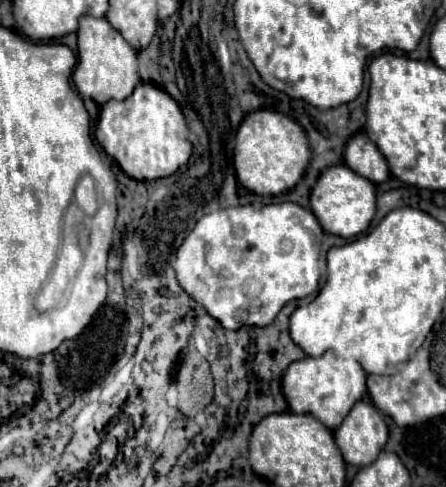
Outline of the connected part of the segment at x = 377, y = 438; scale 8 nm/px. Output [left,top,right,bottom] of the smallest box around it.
[334,401,388,467]

